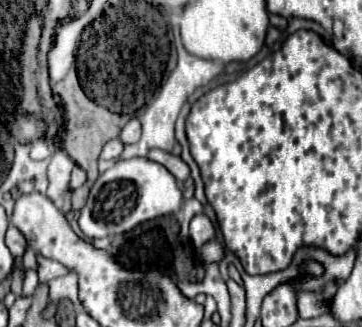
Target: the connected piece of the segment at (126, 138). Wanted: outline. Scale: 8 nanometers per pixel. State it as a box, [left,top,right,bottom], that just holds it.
[120,117,140,145]

